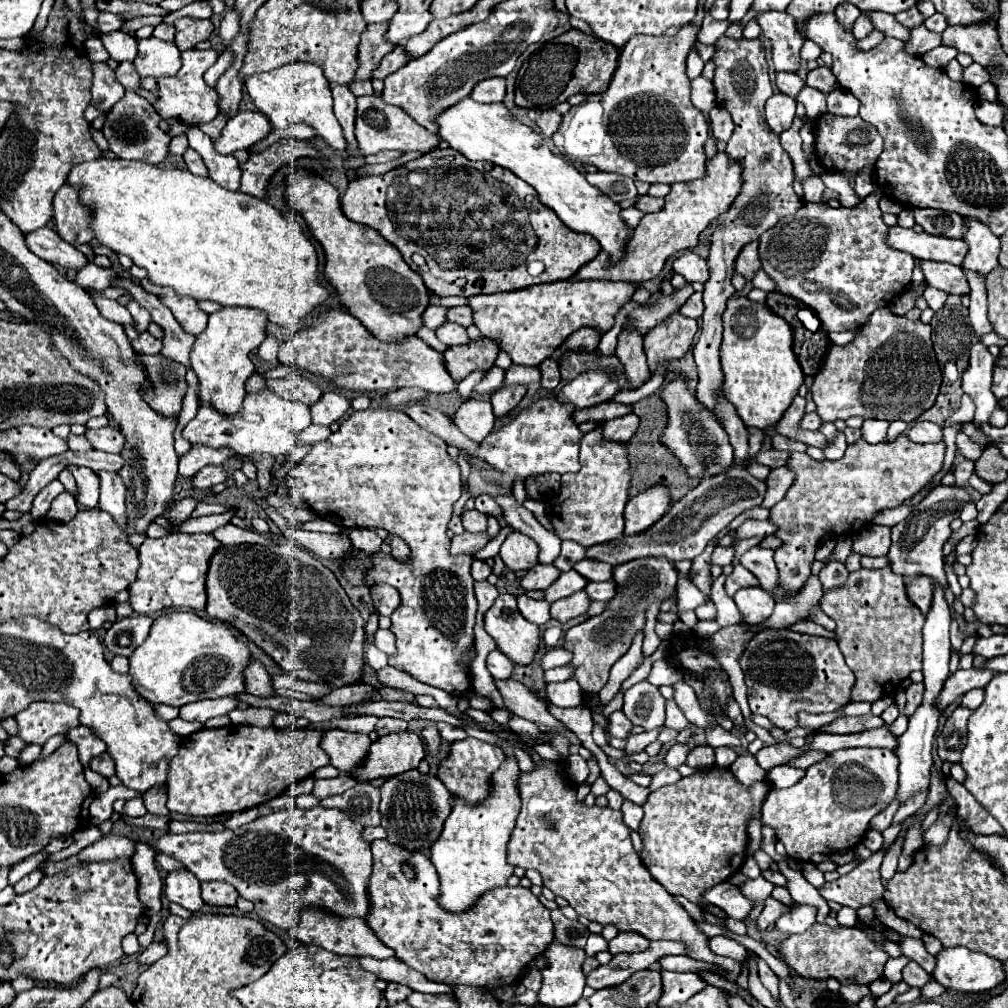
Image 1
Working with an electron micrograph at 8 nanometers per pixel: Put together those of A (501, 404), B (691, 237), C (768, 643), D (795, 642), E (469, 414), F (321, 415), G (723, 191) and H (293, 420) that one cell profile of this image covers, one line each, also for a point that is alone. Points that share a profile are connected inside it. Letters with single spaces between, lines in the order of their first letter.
A
B G
C D
E
F
H

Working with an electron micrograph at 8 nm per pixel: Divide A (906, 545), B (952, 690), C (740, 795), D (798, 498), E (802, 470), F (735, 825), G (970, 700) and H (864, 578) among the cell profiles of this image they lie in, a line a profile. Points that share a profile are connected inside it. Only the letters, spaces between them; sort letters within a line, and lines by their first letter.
A
B
C F
D E
G
H

